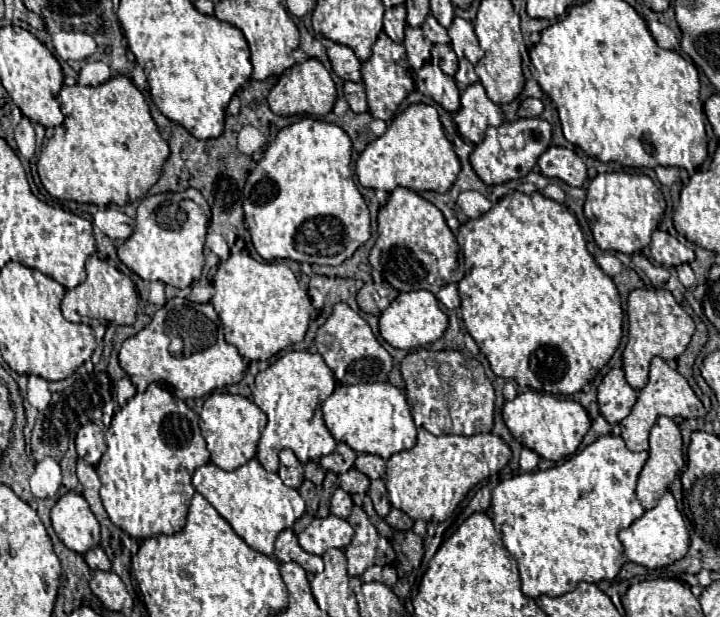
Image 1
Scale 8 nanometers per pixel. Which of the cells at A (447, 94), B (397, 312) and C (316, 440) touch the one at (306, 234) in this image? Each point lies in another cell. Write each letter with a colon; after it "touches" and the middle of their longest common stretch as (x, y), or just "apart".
A: apart
B: apart
C: apart

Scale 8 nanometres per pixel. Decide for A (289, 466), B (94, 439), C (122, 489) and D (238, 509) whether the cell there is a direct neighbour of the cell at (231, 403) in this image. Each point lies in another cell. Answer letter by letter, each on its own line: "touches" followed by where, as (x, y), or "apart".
A: apart
B: apart
C: touches (203, 436)
D: touches (230, 470)

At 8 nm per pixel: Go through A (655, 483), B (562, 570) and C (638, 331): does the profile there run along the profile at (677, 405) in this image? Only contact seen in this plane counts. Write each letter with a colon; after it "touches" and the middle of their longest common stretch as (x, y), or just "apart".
A: touches (654, 424)
B: touches (628, 447)
C: touches (649, 369)

